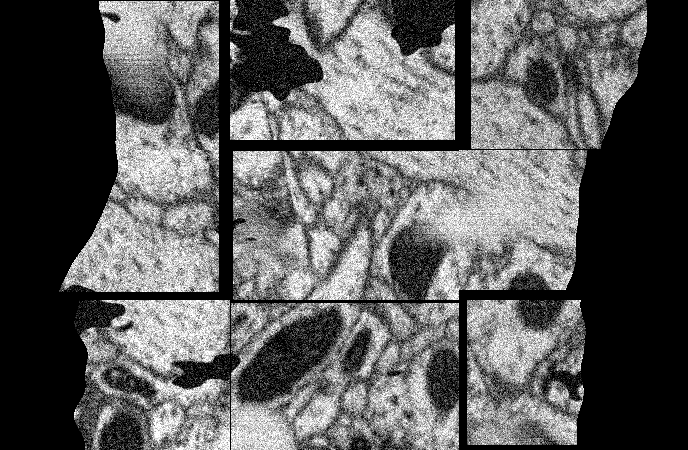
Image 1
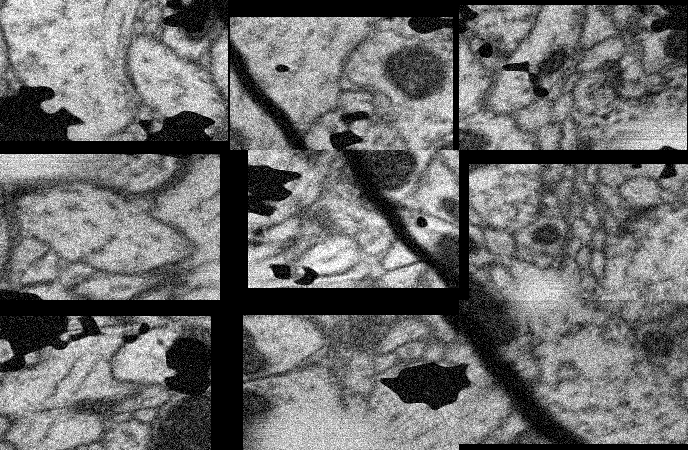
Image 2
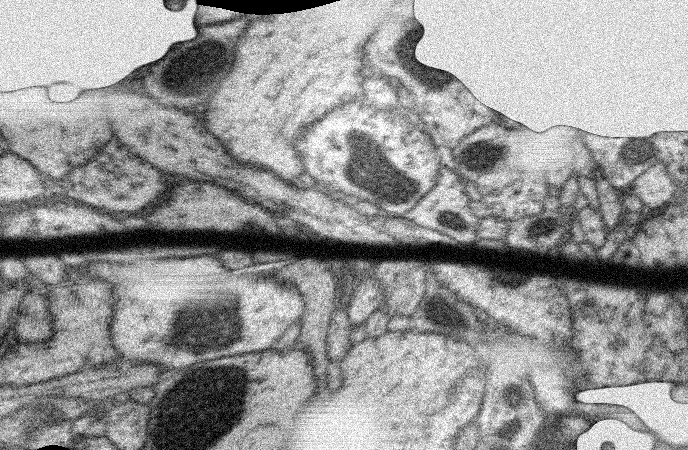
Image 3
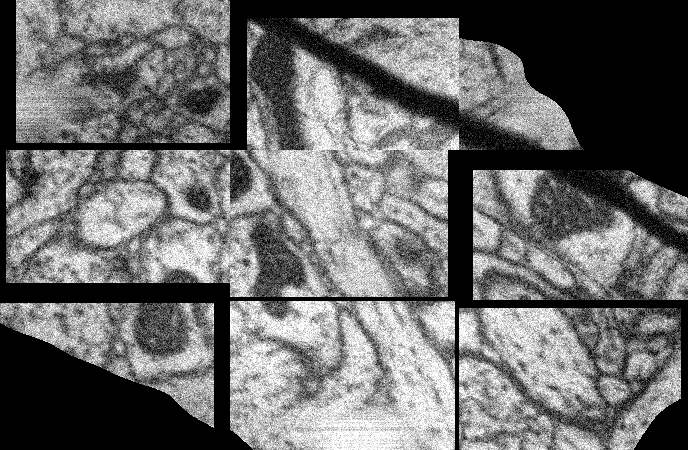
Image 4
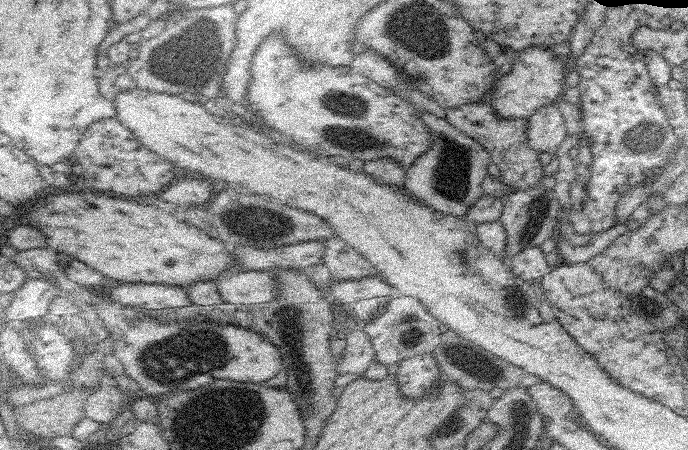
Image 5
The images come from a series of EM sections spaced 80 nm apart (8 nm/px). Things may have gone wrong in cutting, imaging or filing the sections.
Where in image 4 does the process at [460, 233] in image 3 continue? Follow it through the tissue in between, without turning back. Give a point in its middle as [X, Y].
[236, 185]

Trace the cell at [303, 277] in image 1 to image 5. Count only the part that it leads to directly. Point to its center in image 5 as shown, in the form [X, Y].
[405, 332]

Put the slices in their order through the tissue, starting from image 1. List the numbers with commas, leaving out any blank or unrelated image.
1, 2, 3, 4, 5

